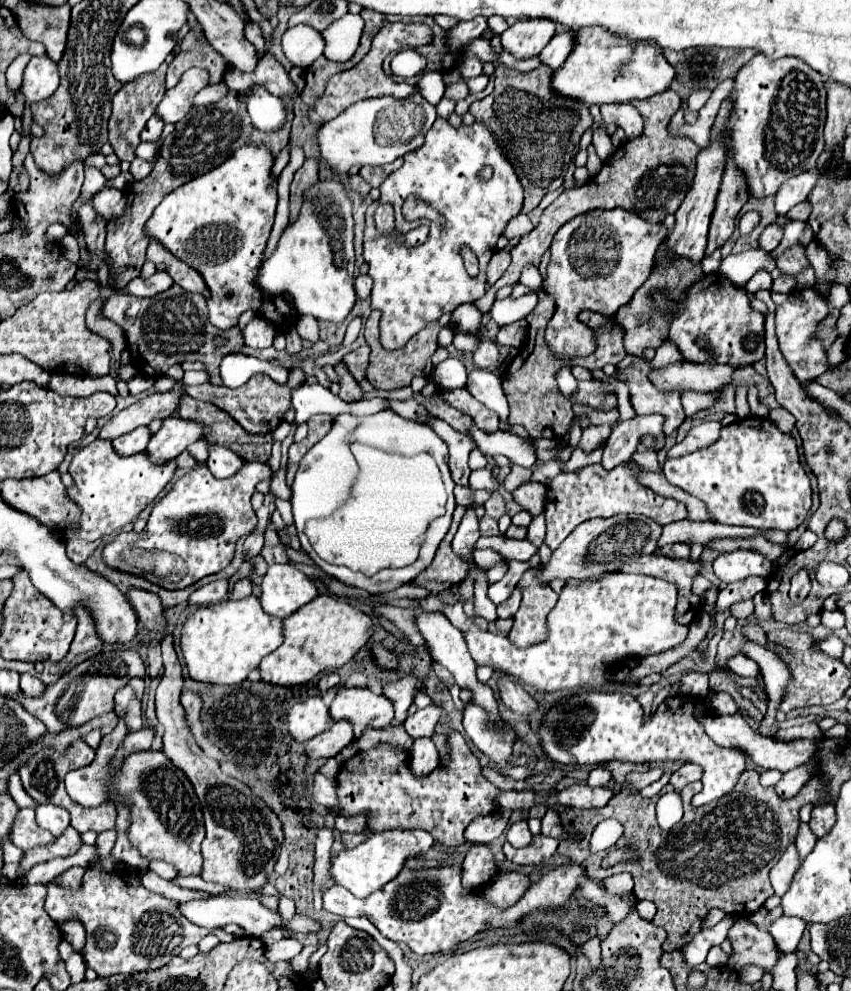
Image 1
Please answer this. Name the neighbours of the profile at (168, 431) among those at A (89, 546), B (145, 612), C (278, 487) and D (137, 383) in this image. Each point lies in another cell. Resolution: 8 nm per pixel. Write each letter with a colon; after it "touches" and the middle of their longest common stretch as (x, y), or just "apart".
A: touches (154, 463)
B: apart
C: apart
D: apart

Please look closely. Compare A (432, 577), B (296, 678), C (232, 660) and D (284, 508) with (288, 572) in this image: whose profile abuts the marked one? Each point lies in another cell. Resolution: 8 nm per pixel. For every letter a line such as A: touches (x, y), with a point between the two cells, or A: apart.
A: apart
B: touches (300, 607)
C: touches (266, 612)
D: apart

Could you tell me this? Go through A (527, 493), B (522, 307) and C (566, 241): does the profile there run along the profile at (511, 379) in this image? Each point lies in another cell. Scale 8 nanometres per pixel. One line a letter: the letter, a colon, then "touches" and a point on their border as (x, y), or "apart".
A: apart
B: touches (534, 307)
C: touches (547, 324)

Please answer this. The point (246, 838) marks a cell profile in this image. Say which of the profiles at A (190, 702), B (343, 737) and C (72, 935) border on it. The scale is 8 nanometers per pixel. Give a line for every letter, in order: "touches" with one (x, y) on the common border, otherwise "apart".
A: touches (184, 710)
B: apart
C: apart

